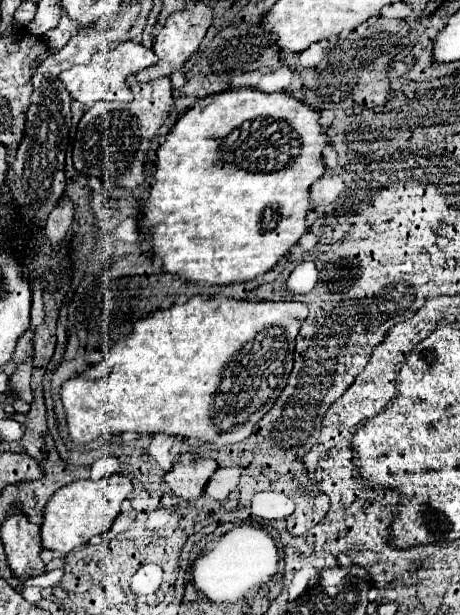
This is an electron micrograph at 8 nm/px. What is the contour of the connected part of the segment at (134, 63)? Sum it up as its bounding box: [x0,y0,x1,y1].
[60,40,158,108]

